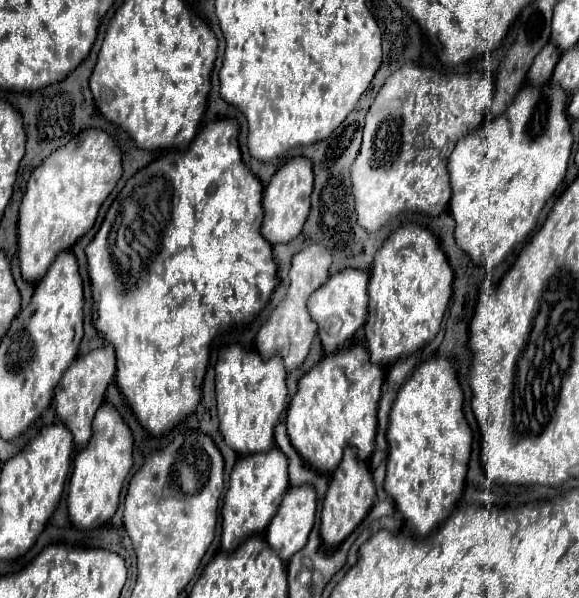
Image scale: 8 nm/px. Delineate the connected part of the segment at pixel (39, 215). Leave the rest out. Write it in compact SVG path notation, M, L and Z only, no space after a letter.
M101 129L81 131L73 143L55 151L37 167L19 207L19 263L25 281L39 281L59 251L71 249L95 223L99 207L115 189L123 171L119 143Z

